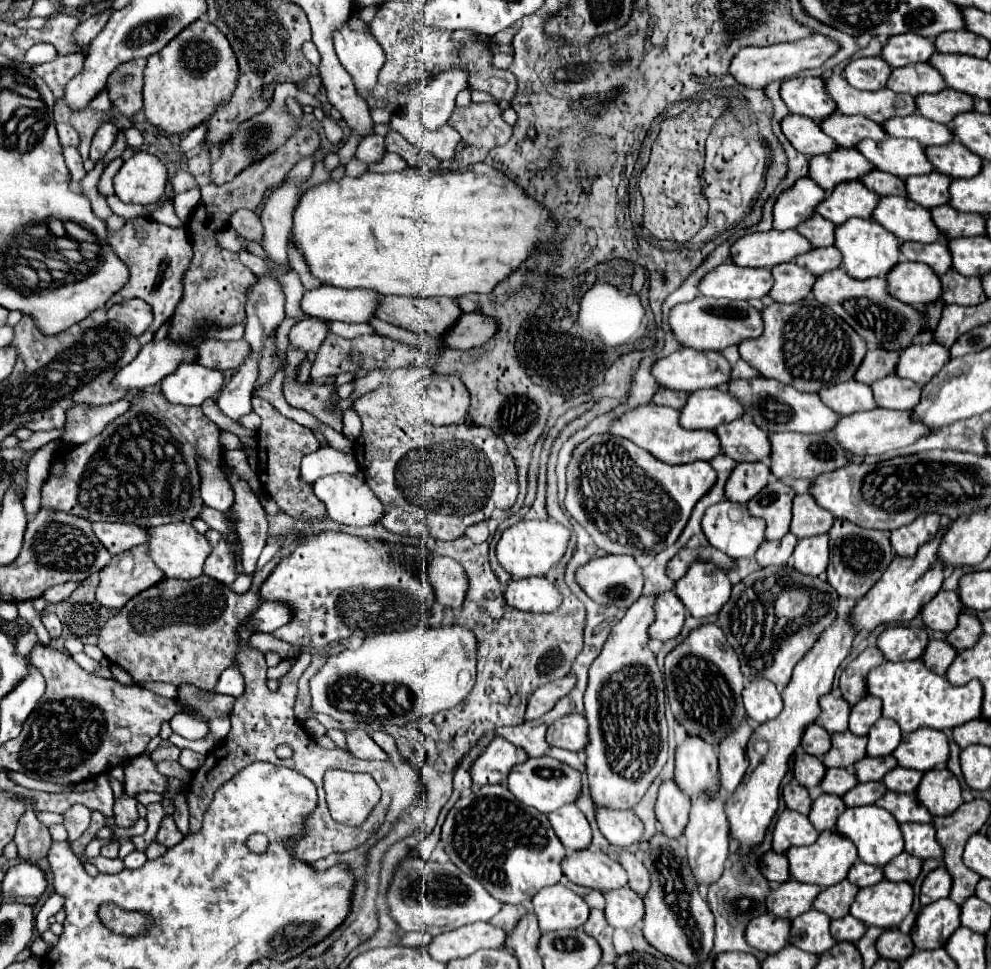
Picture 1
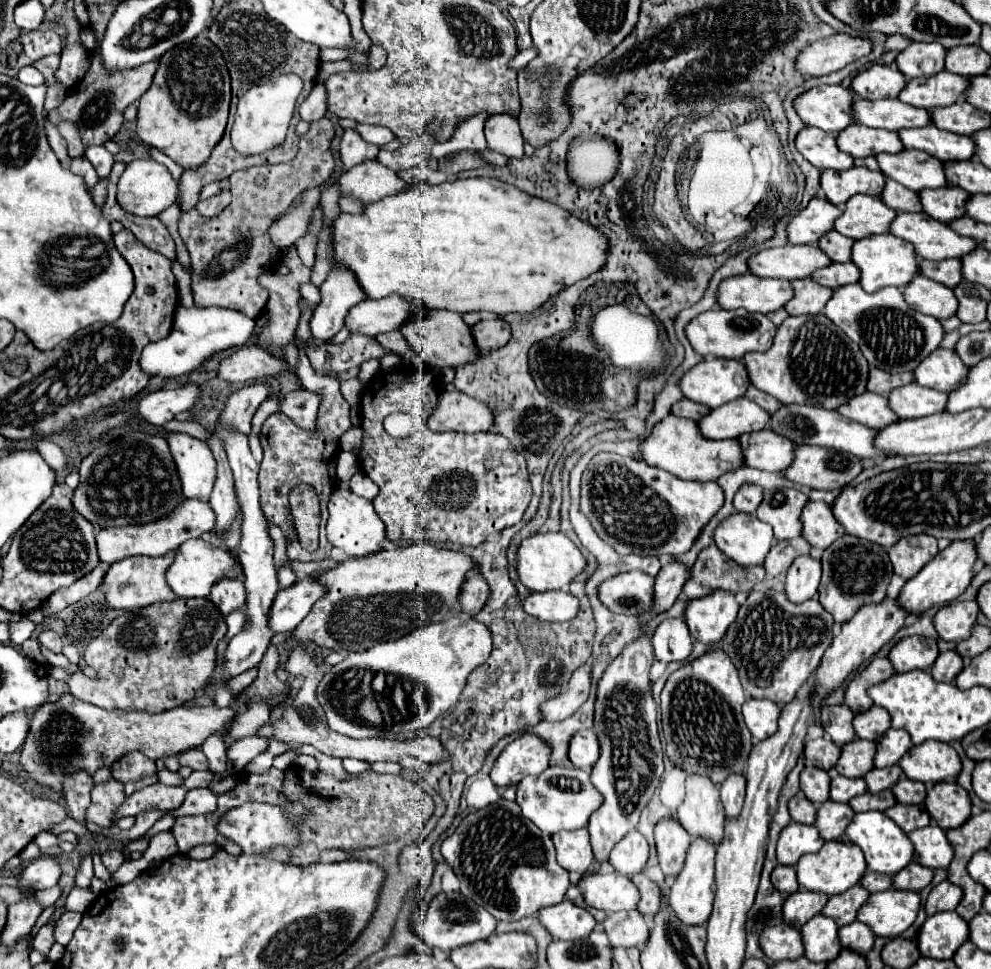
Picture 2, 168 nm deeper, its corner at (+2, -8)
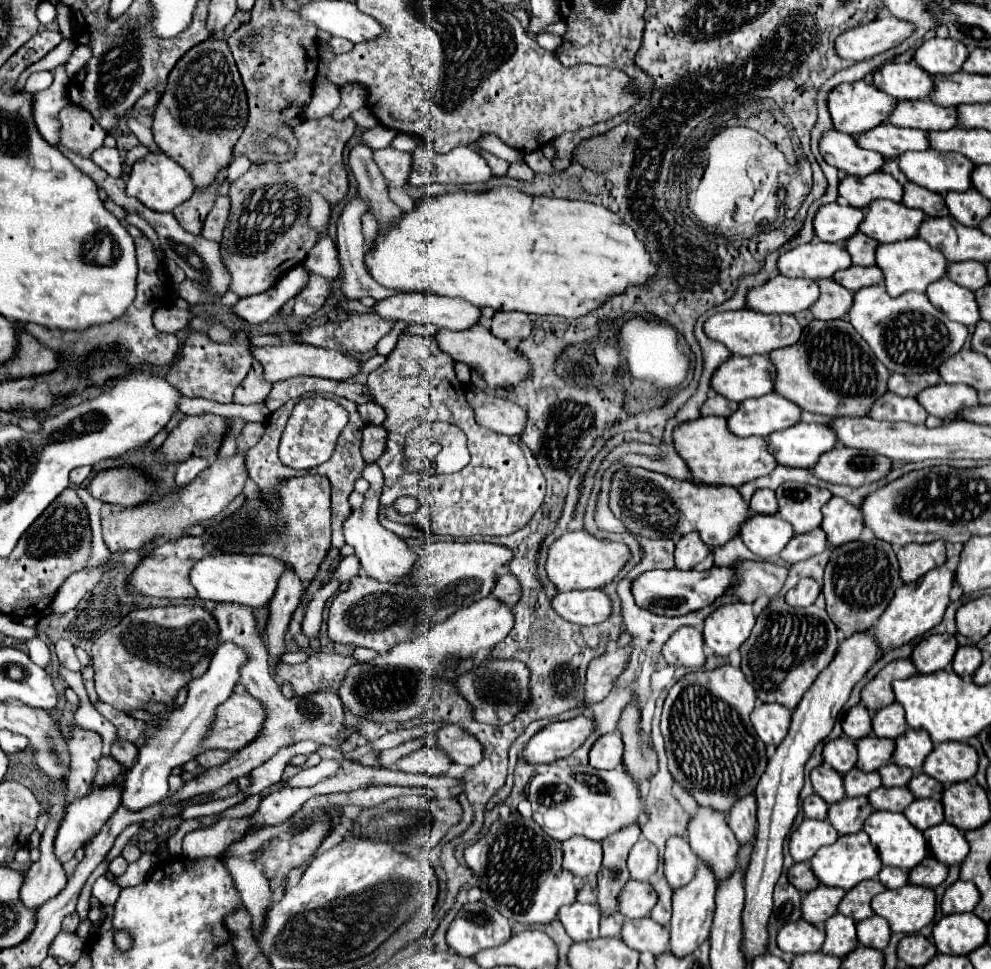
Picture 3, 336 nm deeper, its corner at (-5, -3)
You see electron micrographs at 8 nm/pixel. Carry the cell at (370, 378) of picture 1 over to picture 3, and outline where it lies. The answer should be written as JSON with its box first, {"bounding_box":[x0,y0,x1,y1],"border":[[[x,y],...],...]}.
{"bounding_box":[436,324,530,394],"border":[[[474,324],[472,328],[466,328],[464,332],[454,332],[454,330],[438,330],[436,334],[436,342],[438,348],[452,356],[454,362],[464,362],[468,368],[476,370],[478,374],[482,374],[482,378],[488,382],[488,392],[492,394],[494,390],[500,390],[502,386],[508,384],[516,384],[520,380],[524,380],[530,374],[530,364],[528,360],[516,352],[514,348],[510,348],[504,340],[496,338],[486,326],[482,324]]]}

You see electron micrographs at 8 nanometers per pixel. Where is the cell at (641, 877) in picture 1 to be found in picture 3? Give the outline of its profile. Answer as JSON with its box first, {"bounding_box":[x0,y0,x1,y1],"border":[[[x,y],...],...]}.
{"bounding_box":[652,880,672,924],"border":[[[660,880],[656,884],[652,884],[656,894],[658,894],[658,902],[652,910],[652,920],[656,920],[658,924],[666,924],[672,916],[672,888],[668,888],[666,880]]]}

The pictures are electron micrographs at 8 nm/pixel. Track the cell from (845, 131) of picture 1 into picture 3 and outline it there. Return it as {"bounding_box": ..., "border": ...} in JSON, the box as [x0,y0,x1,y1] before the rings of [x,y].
{"bounding_box":[856,122,928,158],"border":[[[888,122],[880,124],[868,132],[862,132],[856,138],[856,142],[860,144],[860,148],[876,150],[884,158],[898,158],[900,152],[928,148],[928,138],[926,138],[924,130],[898,128],[898,126],[892,126]]]}

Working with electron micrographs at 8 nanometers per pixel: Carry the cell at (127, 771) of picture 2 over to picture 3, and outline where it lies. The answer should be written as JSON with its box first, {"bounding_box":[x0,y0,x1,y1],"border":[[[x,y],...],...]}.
{"bounding_box":[112,740,138,770],"border":[[[116,740],[114,742],[114,746],[112,746],[112,758],[116,760],[116,762],[120,762],[126,770],[130,770],[132,768],[132,764],[136,762],[136,756],[138,756],[138,746],[136,744],[132,744],[132,742],[128,742],[128,740]]]}

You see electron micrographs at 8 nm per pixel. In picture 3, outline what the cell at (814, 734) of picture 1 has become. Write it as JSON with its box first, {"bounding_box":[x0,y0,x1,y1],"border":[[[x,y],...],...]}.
{"bounding_box":[822,736,858,774],"border":[[[844,736],[836,740],[828,740],[822,748],[822,756],[824,756],[824,762],[830,764],[840,774],[846,774],[848,770],[852,770],[858,758],[856,746]]]}

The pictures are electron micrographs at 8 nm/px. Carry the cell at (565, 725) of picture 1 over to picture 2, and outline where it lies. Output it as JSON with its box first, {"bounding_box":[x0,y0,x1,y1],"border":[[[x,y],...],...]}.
{"bounding_box":[569,729,599,769],"border":[[[585,729],[573,737],[569,745],[569,759],[577,769],[591,769],[599,759],[599,739],[593,729]]]}

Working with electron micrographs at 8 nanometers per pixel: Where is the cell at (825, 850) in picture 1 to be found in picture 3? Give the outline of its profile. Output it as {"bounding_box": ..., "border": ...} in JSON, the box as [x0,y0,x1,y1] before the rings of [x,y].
{"bounding_box":[810,830,882,890],"border":[[[864,830],[856,832],[856,834],[848,834],[848,836],[840,836],[834,844],[820,848],[812,860],[810,860],[812,872],[816,874],[818,882],[824,886],[836,886],[842,890],[850,890],[852,886],[856,886],[862,880],[870,880],[876,878],[876,874],[882,868],[880,856],[876,852],[876,848],[872,848],[870,838]]]}

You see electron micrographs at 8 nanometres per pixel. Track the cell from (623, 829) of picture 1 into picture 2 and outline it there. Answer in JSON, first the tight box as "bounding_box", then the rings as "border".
{"bounding_box":[609,831,649,877],"border":[[[631,831],[619,845],[615,845],[609,863],[615,867],[617,873],[629,877],[641,873],[649,859],[649,845],[639,831]]]}

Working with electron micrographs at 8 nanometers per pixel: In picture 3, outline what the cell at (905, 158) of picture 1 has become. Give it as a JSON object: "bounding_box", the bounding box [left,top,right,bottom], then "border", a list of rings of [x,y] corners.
{"bounding_box":[898,148,974,194],"border":[[[932,148],[922,152],[904,152],[898,156],[898,166],[910,182],[938,194],[950,190],[964,192],[972,186],[970,174],[974,164],[956,152],[936,152]]]}

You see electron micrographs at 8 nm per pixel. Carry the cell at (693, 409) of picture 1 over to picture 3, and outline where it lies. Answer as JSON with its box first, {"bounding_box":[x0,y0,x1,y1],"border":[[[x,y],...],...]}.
{"bounding_box":[728,392,800,436],"border":[[[770,392],[756,400],[740,402],[740,408],[728,418],[728,430],[736,436],[768,436],[794,426],[798,420],[800,408]]]}

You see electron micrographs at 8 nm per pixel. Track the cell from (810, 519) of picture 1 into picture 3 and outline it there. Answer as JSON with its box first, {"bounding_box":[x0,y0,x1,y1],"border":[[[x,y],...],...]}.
{"bounding_box":[820,496,864,546],"border":[[[832,496],[832,500],[824,504],[822,514],[824,514],[824,520],[820,528],[826,532],[828,542],[832,546],[840,546],[840,544],[858,540],[864,528],[864,520],[856,506],[848,504],[844,498]]]}

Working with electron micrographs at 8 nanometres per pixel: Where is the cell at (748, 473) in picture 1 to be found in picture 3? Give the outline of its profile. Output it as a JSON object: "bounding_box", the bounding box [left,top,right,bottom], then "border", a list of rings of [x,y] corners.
{"bounding_box":[750,488,778,514],"border":[[[760,488],[760,492],[754,492],[754,496],[750,500],[750,508],[758,514],[774,514],[778,510],[774,490]]]}

